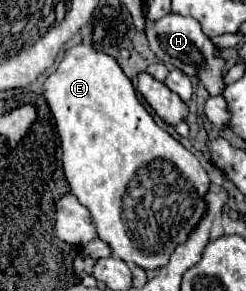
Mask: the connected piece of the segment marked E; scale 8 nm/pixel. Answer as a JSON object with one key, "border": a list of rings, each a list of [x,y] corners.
{"border":[[[75,45],[65,53],[57,71],[45,81],[43,95],[51,107],[61,139],[65,179],[71,185],[71,193],[89,209],[99,239],[111,247],[117,259],[135,263],[145,271],[167,265],[175,247],[187,241],[207,213],[205,195],[209,193],[211,181],[199,159],[155,125],[115,59],[89,45]]]}

